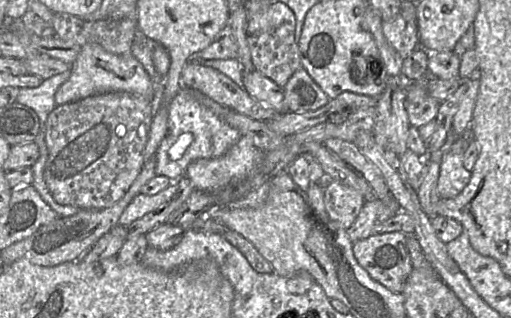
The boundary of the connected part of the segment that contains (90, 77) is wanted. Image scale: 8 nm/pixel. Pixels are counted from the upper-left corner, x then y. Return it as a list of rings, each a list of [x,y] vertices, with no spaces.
[[[88,43],[80,49],[77,59],[71,66],[69,78],[55,93],[56,105],[110,92],[134,93],[149,99],[151,102],[155,95],[156,84],[143,65],[131,54],[115,55],[105,51],[99,44]]]

